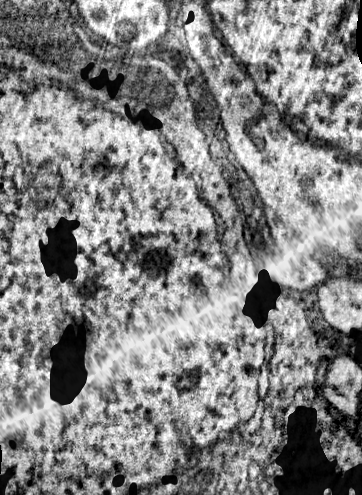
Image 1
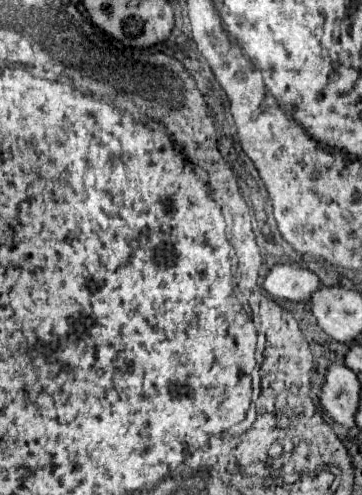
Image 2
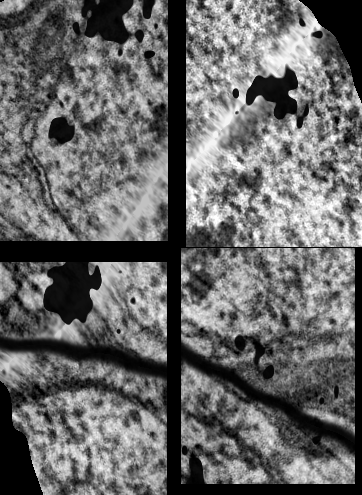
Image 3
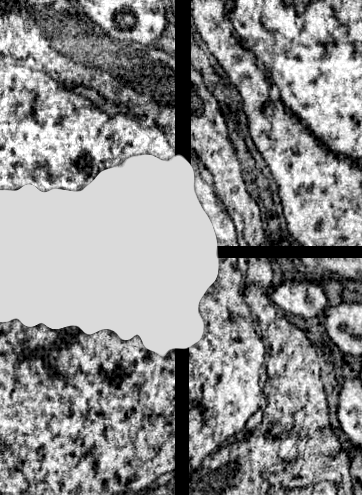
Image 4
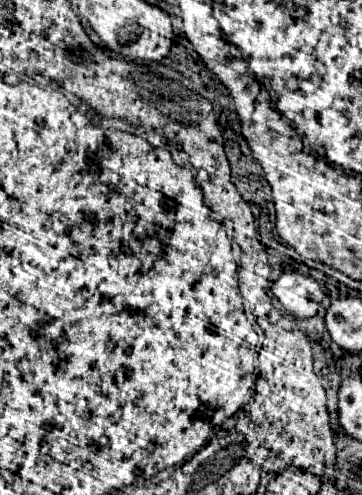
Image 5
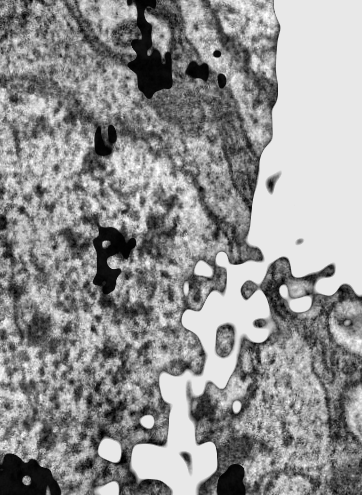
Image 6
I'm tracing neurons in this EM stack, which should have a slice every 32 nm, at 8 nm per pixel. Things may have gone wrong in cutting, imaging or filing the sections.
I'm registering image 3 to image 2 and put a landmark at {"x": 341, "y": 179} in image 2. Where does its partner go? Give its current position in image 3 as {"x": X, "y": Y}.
{"x": 63, "y": 365}

